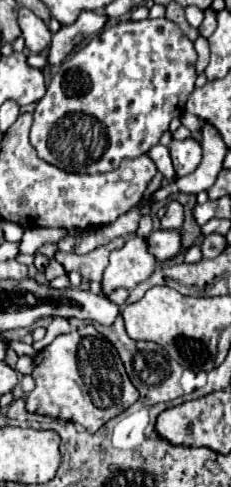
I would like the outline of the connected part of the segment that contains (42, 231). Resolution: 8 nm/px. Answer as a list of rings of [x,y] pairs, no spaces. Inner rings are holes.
[[[45,227],[25,229],[25,235],[19,243],[19,253],[33,255],[45,243],[57,243],[67,235],[79,235],[79,233],[89,233],[89,231],[59,231],[59,229],[45,229]]]

